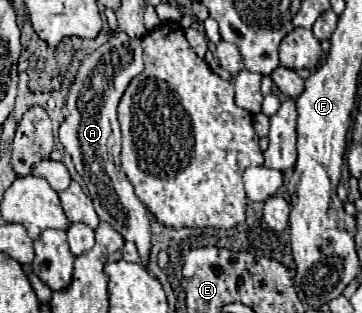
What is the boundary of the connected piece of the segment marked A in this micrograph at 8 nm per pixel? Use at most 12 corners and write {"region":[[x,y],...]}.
{"region":[[119,33],[81,61],[59,141],[99,219],[147,267],[151,221],[121,171],[119,99],[143,71]]}

